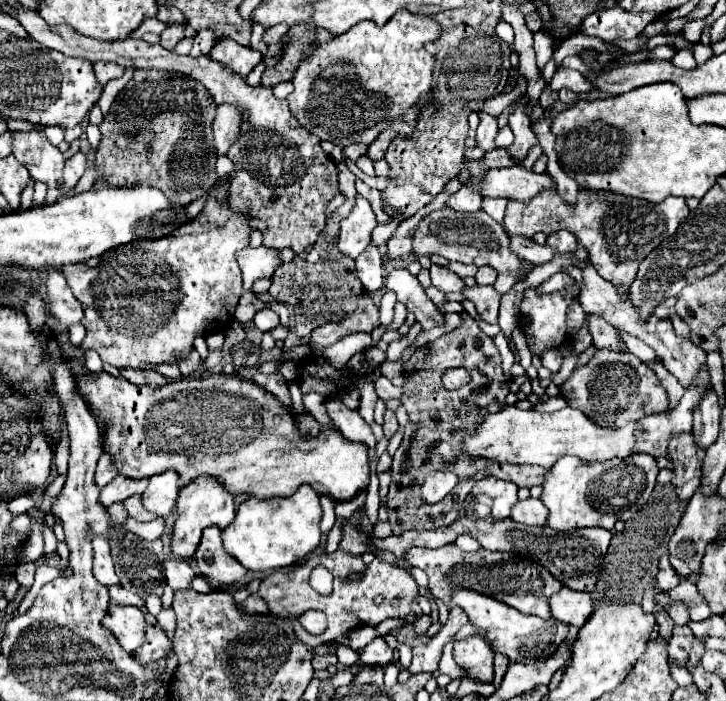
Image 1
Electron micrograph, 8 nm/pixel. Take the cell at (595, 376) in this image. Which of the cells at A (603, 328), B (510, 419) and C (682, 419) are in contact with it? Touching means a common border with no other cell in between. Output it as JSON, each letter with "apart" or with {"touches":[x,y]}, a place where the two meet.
{"A":{"touches":[608,349]},"B":{"touches":[597,423]},"C":{"touches":[652,413]}}

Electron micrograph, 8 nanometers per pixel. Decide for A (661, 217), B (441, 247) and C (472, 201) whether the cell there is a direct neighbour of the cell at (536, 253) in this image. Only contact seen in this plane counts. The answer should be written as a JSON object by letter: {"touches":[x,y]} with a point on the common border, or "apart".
{"A":{"touches":[522,235]},"B":{"touches":[513,251]},"C":"apart"}

